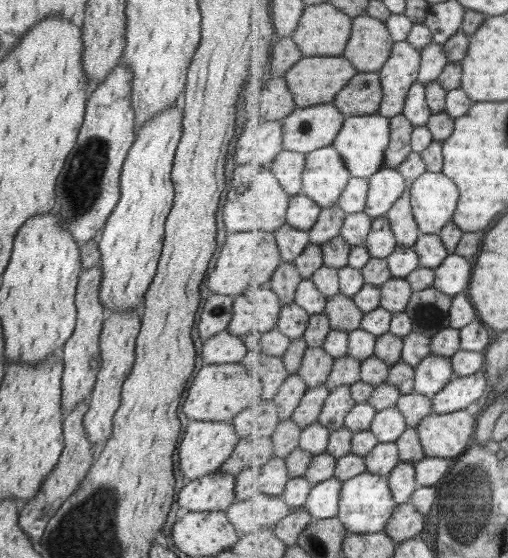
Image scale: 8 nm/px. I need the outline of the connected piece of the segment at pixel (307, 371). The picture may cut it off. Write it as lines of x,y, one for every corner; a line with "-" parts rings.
311,347
299,374
311,388
327,385
335,372
336,363
336,356
328,352
326,348

